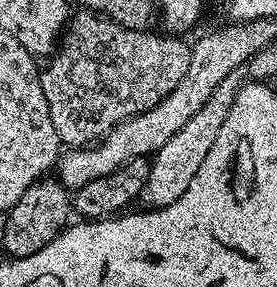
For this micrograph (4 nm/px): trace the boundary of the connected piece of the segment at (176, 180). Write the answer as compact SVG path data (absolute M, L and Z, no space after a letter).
M236 70L224 77L224 81L216 85L212 97L204 101L204 106L184 125L184 129L180 129L180 133L176 133L176 137L172 137L168 145L164 145L153 155L148 181L140 196L141 202L146 202L143 204L147 208L167 207L172 205L172 201L180 201L180 197L184 197L188 184L192 177L196 177L196 173L200 173L200 164L204 162L204 157L208 157L216 136L224 126L224 120L228 118L228 109L232 109L232 101L244 82L242 74L241 70Z

